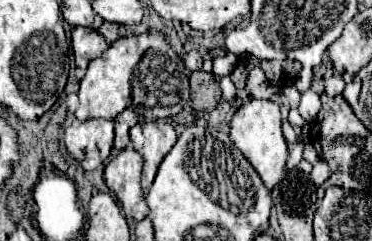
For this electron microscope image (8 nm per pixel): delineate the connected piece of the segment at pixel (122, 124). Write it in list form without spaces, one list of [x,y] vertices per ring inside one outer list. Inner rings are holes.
[[[125,108],[125,112],[121,112],[117,118],[115,118],[115,148],[117,150],[123,150],[127,146],[131,146],[131,138],[129,138],[129,130],[131,126],[135,126],[139,122],[139,116],[131,110],[131,108]]]

